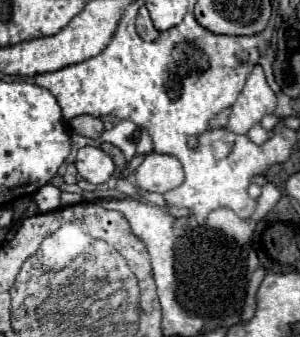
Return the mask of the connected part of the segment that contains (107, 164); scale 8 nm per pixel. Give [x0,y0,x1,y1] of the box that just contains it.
[76,146,116,184]

